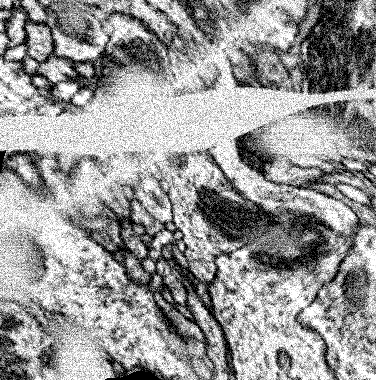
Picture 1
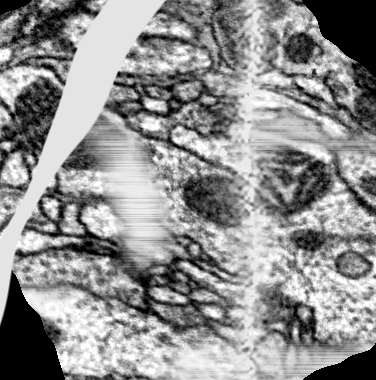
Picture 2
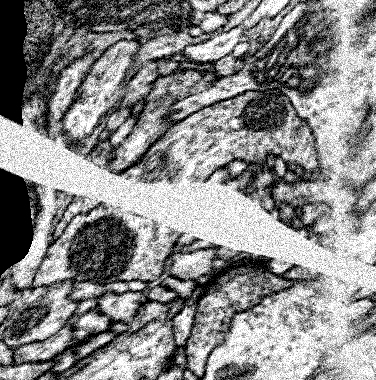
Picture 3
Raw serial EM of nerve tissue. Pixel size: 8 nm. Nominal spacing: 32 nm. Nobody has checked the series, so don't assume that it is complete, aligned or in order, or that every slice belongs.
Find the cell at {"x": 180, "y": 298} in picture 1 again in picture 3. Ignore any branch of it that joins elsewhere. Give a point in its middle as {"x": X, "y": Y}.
{"x": 308, "y": 215}

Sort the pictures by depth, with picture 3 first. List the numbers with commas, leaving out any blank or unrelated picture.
3, 2, 1

